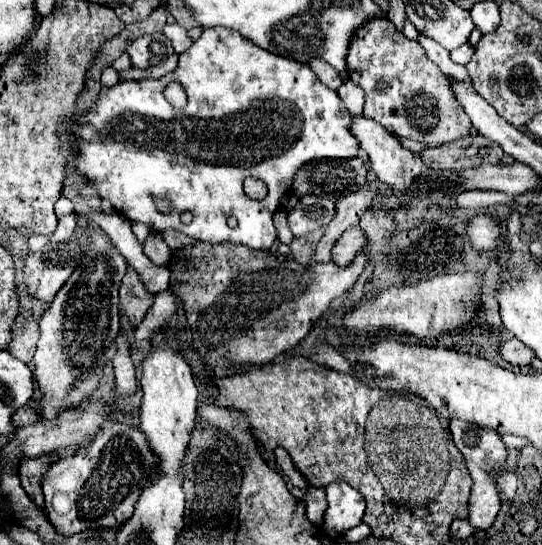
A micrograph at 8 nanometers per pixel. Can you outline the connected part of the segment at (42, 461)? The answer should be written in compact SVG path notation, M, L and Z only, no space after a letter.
M41 454L41 456L37 456L37 458L23 456L21 462L19 462L19 466L17 466L17 474L19 474L19 480L21 480L23 490L29 494L29 498L31 498L39 508L45 506L43 490L41 490L43 474L45 474L55 462L57 462L57 456L53 456L53 454Z

